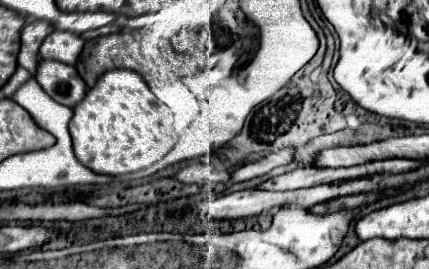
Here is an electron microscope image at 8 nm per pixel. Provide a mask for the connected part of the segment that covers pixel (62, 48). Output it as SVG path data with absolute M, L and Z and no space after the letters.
M55 29L41 43L39 55L41 55L41 59L53 59L53 61L61 61L67 65L75 65L81 49L83 49L83 39L79 35Z

